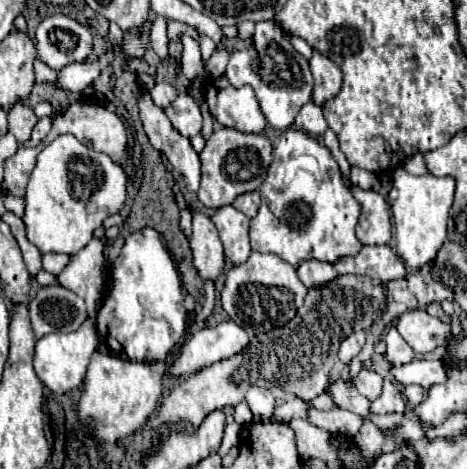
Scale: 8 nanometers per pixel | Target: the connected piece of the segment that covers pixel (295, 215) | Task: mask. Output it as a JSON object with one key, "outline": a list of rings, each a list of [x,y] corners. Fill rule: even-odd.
{"outline":[[[289,128],[285,130],[273,146],[273,162],[267,170],[267,178],[259,188],[261,206],[255,218],[251,218],[251,248],[257,252],[273,252],[285,262],[297,266],[301,260],[317,258],[325,262],[337,262],[343,256],[353,256],[361,250],[361,242],[355,236],[357,218],[361,214],[361,206],[349,192],[349,188],[341,182],[341,172],[337,162],[333,160],[329,148],[321,144],[317,138],[309,136],[303,130]]]}

